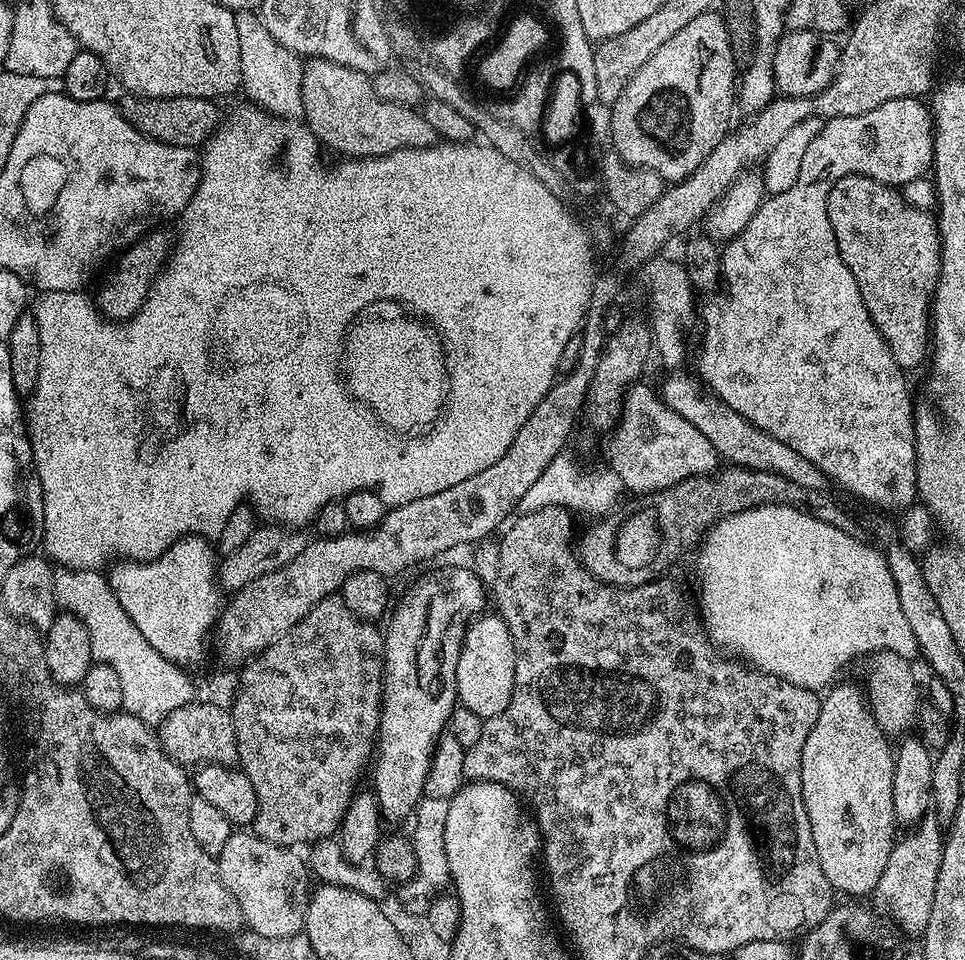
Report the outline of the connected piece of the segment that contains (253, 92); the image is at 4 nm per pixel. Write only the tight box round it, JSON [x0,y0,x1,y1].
[235,11,304,120]

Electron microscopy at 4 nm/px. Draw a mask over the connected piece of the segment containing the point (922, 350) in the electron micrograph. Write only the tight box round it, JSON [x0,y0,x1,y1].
[826,174,940,370]

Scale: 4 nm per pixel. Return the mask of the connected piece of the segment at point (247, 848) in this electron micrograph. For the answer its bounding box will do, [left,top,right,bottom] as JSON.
[218,830,310,938]

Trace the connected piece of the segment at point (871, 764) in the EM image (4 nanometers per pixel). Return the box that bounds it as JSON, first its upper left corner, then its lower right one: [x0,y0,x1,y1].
[802,684,898,898]

